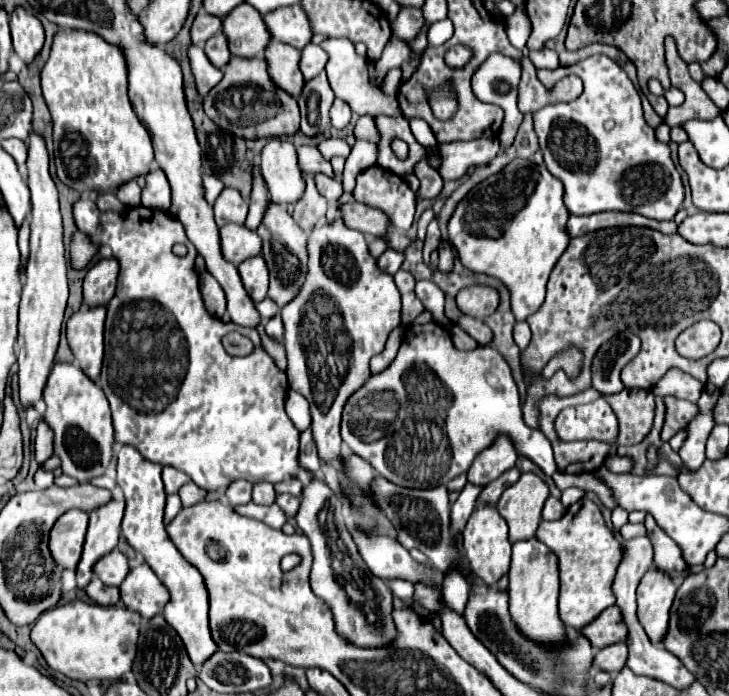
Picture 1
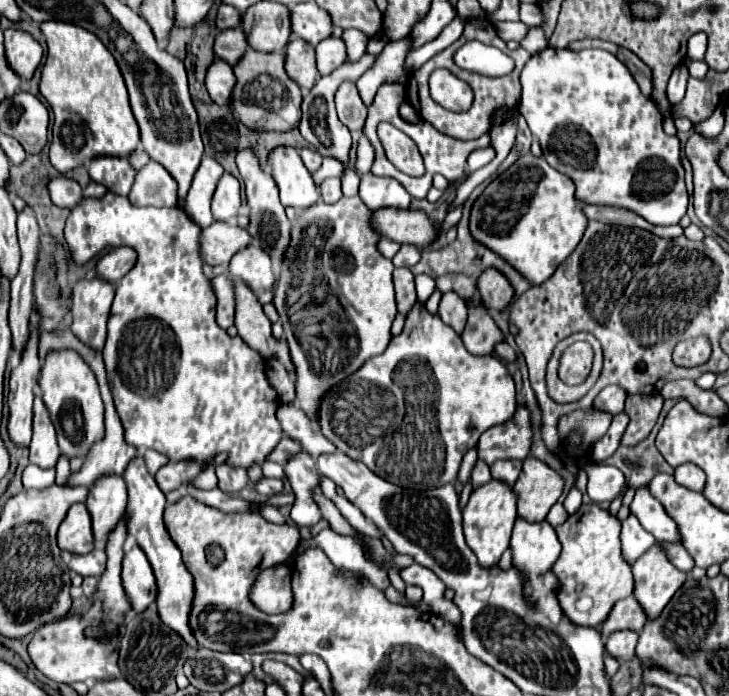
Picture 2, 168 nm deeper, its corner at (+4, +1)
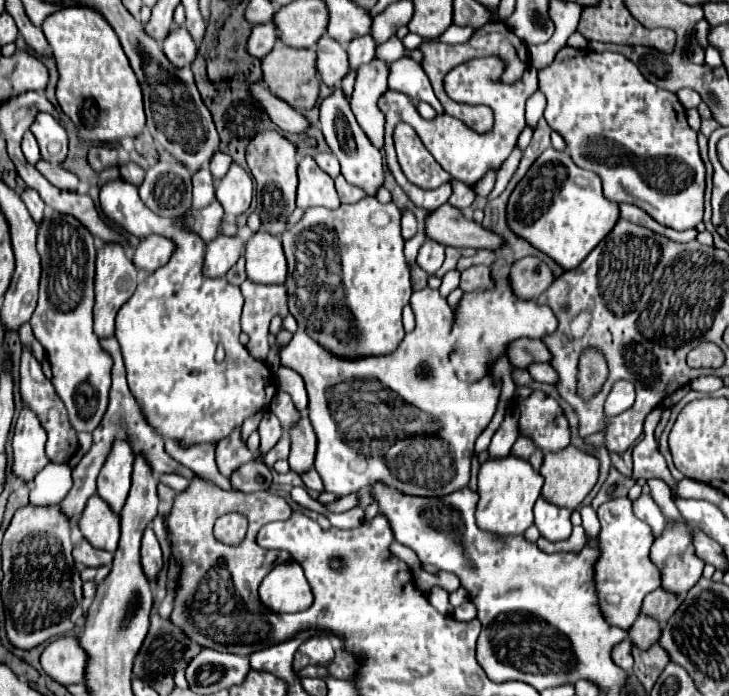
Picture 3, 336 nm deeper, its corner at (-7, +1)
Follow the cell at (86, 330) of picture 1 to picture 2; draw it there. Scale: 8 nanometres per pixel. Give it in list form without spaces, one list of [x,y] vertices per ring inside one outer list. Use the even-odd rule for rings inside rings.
[[[102,277],[80,279],[74,285],[72,333],[92,349],[102,349],[106,341],[106,321],[116,287]]]

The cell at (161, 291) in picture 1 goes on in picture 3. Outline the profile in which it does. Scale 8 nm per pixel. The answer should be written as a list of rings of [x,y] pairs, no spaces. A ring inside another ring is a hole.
[[[123,179],[109,181],[101,187],[99,203],[103,215],[121,227],[125,233],[145,239],[155,233],[167,237],[175,243],[175,251],[165,267],[147,275],[135,289],[133,297],[119,309],[115,319],[115,337],[121,345],[127,383],[141,407],[147,423],[163,439],[179,441],[181,445],[199,443],[219,443],[227,439],[245,419],[255,417],[265,409],[277,393],[273,373],[265,361],[257,361],[239,341],[239,317],[243,307],[243,295],[239,287],[227,283],[225,277],[205,277],[203,275],[203,255],[205,241],[191,229],[185,227],[183,217],[159,217],[147,209],[137,195],[137,187]]]

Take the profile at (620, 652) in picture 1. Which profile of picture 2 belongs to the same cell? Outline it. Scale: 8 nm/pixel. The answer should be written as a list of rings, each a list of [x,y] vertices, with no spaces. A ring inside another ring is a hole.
[[[622,629],[612,633],[606,639],[606,651],[616,657],[618,661],[630,661],[632,657],[636,657],[634,649],[636,649],[636,641],[638,641],[638,633],[630,631],[630,629]]]

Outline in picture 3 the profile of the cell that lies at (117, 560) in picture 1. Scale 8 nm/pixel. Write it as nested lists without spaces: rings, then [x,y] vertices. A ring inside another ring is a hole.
[[[83,541],[77,549],[73,549],[73,557],[77,563],[85,567],[101,567],[101,565],[111,565],[113,555],[109,551],[101,551],[91,547],[87,541]]]

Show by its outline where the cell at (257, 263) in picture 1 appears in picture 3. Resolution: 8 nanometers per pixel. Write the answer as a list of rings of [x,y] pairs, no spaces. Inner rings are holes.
[[[257,231],[245,245],[247,279],[263,285],[281,285],[287,275],[287,261],[281,241],[269,233]]]

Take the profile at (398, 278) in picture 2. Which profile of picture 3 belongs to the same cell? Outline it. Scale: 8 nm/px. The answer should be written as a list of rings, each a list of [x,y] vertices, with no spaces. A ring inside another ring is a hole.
[[[419,265],[411,267],[411,285],[413,285],[413,291],[425,289],[427,287],[427,279],[429,279],[429,275]]]

